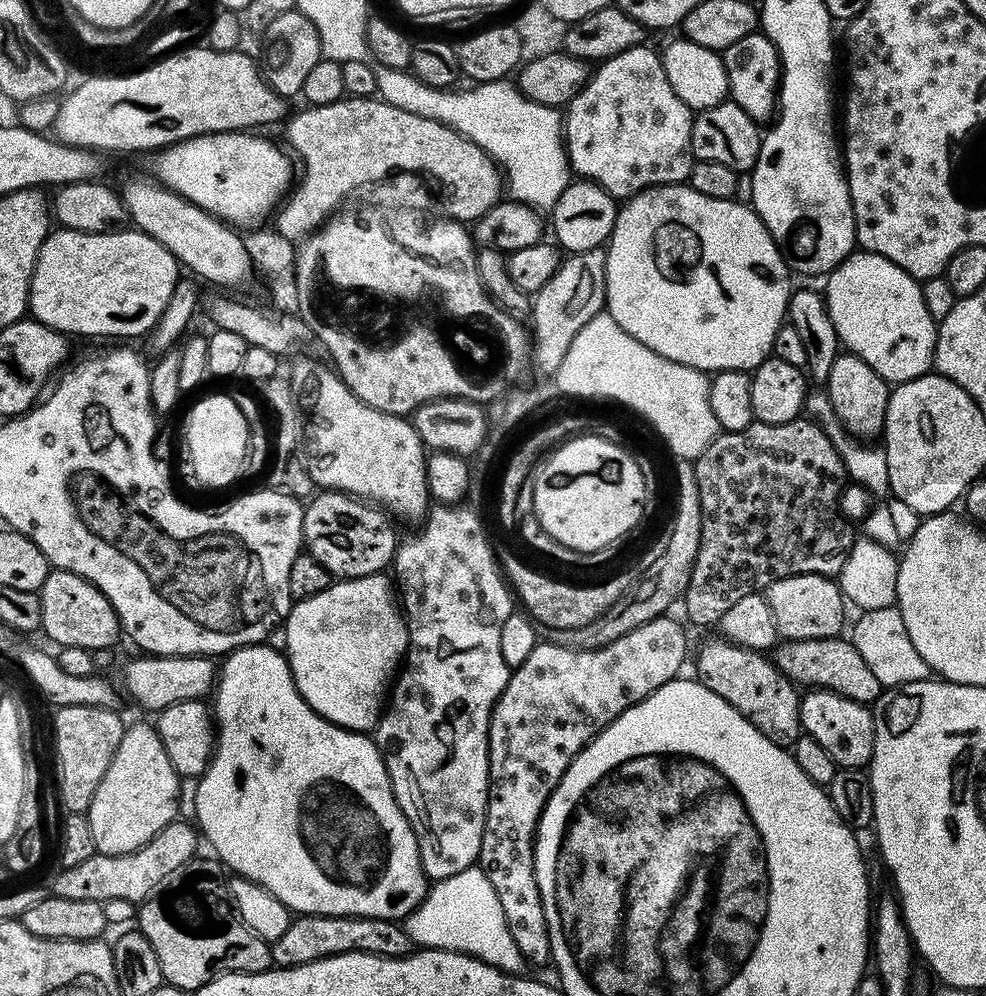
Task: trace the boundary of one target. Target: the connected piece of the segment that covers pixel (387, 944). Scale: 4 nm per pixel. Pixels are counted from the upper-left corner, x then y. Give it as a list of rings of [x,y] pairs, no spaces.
[[[297,915],[286,926],[282,938],[271,941],[272,963],[277,969],[306,966],[322,958],[338,954],[361,952],[386,958],[407,956],[414,945],[410,934],[406,934],[403,923],[365,916],[306,916]]]

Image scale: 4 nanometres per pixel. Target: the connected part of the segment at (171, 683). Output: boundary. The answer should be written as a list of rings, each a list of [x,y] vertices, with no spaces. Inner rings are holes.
[[[151,654],[137,655],[137,660],[132,660],[124,668],[124,688],[128,696],[136,704],[149,708],[152,714],[166,706],[174,706],[174,702],[186,702],[187,700],[204,700],[213,691],[218,679],[218,668],[207,656],[153,656]]]

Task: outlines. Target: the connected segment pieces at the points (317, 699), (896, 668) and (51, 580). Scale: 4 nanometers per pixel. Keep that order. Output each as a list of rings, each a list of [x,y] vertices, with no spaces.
[[[377,574],[375,576],[363,576],[357,580],[333,582],[326,590],[322,590],[322,594],[314,594],[314,598],[295,601],[291,612],[288,613],[288,619],[282,628],[282,632],[288,635],[288,648],[286,647],[288,665],[292,668],[292,677],[304,701],[316,713],[323,716],[324,719],[338,725],[339,728],[347,728],[353,732],[367,733],[369,730],[375,729],[382,715],[382,709],[385,707],[386,697],[390,692],[390,685],[393,683],[394,677],[397,675],[398,669],[401,667],[402,661],[405,659],[408,651],[408,625],[406,617],[401,605],[398,603],[398,596],[394,591],[393,581],[389,577],[388,581],[386,577],[387,575]]]
[[[899,607],[870,610],[859,618],[861,620],[853,626],[850,639],[858,654],[862,654],[866,666],[870,666],[874,678],[878,678],[881,689],[901,688],[903,684],[929,679],[930,669],[926,658],[922,658],[914,642],[910,642],[910,634],[906,634],[906,622],[902,622]]]
[[[49,571],[46,582],[40,588],[42,602],[42,632],[56,643],[69,648],[78,646],[89,650],[108,648],[121,635],[122,629],[110,602],[90,582],[73,572]]]

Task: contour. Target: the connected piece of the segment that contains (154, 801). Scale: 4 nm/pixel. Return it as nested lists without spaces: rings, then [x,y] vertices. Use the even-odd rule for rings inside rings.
[[[151,723],[136,724],[125,727],[122,742],[118,742],[118,750],[102,778],[98,782],[96,799],[86,813],[90,822],[90,830],[94,834],[97,853],[106,856],[117,856],[119,852],[132,852],[141,848],[148,840],[153,840],[166,825],[177,819],[176,799],[180,796],[181,777],[176,775],[170,758],[166,758],[166,750],[162,746],[162,738],[158,738],[155,727]]]

